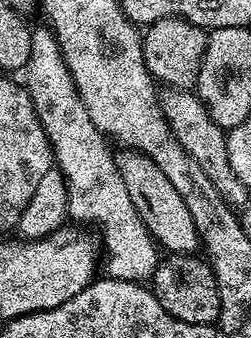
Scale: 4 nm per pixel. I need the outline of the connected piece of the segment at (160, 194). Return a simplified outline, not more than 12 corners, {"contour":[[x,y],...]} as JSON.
{"contour":[[130,148],[115,154],[137,216],[167,254],[200,249],[169,176]]}

